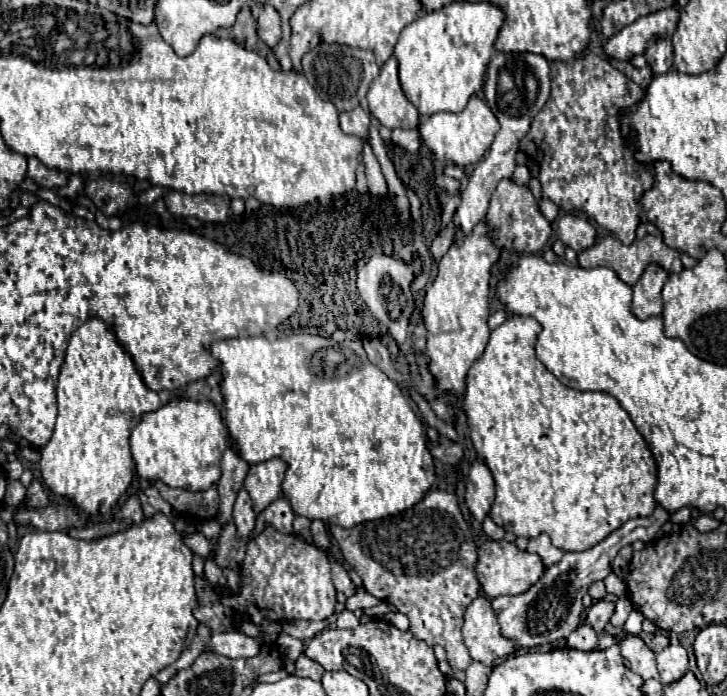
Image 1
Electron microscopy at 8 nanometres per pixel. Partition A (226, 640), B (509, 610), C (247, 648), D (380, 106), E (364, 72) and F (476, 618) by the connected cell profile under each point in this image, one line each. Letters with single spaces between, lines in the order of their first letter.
A C
B
D
E
F

